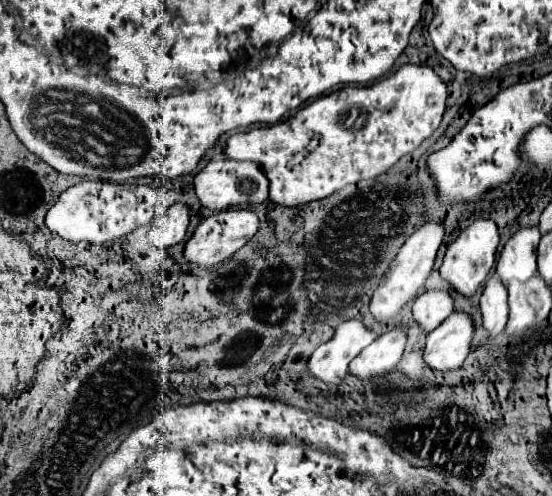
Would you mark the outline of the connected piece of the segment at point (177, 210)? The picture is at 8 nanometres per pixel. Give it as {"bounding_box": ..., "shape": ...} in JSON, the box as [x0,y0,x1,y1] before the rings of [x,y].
{"bounding_box":[147,204,189,248],"shape":[[[173,204],[163,216],[151,222],[147,238],[155,248],[169,248],[185,238],[187,226],[189,226],[189,208],[185,204]]]}

